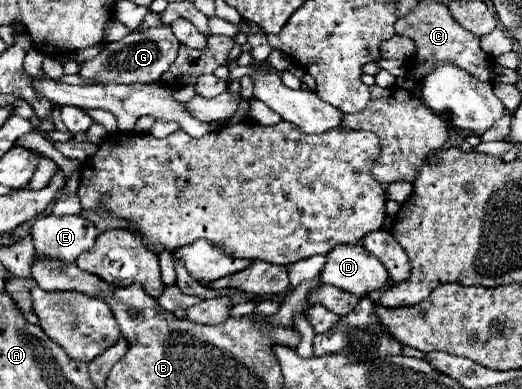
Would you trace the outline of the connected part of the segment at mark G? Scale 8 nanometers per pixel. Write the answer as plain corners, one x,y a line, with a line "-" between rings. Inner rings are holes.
169,25
151,27
143,33
129,33
121,41
107,43
107,47
91,61
85,61
79,69
83,79
93,79
95,83
153,83
157,81
169,65
177,57
177,49
181,43
173,39
173,31

